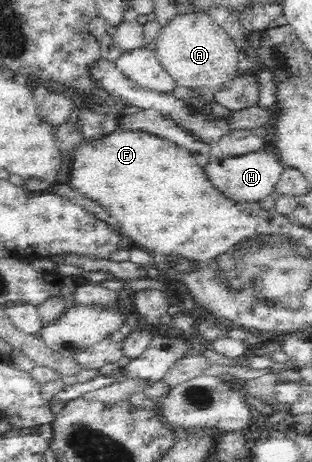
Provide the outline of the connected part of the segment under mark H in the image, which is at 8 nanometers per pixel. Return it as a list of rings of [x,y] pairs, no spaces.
[[[271,149],[257,152],[224,157],[223,155],[212,156],[205,167],[209,180],[231,200],[244,202],[258,202],[269,195],[275,194],[277,185],[281,180],[285,165],[279,156]]]

